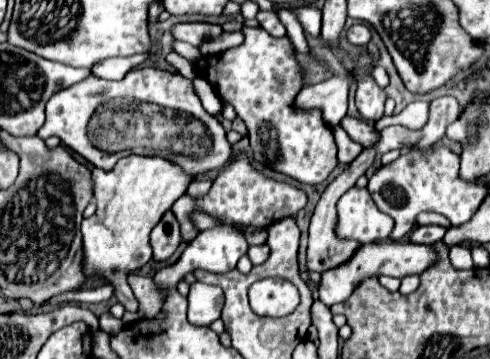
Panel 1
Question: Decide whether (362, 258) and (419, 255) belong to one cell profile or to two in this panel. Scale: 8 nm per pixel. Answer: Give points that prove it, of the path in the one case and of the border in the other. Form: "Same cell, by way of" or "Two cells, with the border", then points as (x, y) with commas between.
Same cell, by way of (364, 257)

